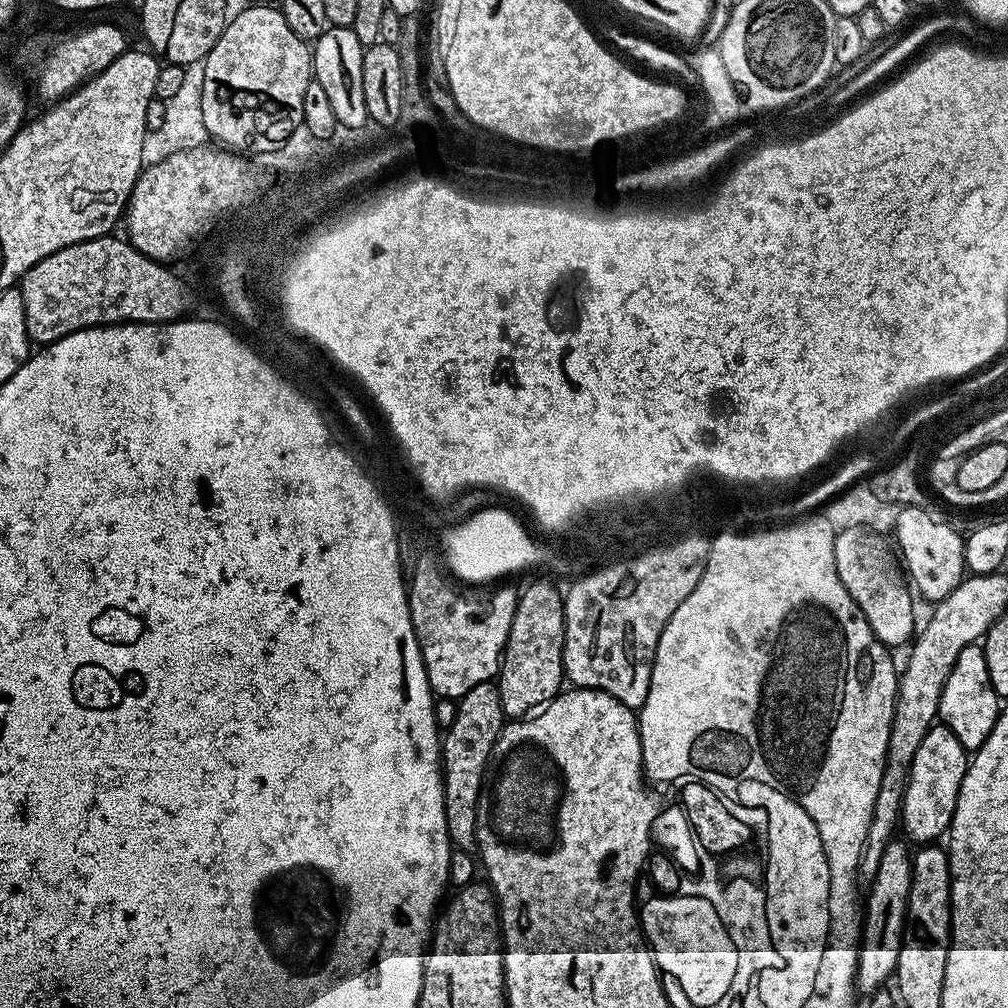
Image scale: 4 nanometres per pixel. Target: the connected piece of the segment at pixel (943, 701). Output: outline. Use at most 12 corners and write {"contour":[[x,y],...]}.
{"contour":[[966,646],[944,683],[939,719],[964,748],[1000,717],[983,647]]}

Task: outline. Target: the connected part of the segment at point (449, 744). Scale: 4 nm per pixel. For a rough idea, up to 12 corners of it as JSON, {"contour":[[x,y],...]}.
{"contour":[[474,686],[442,736],[446,830],[476,846],[480,789],[506,717],[500,689]]}

